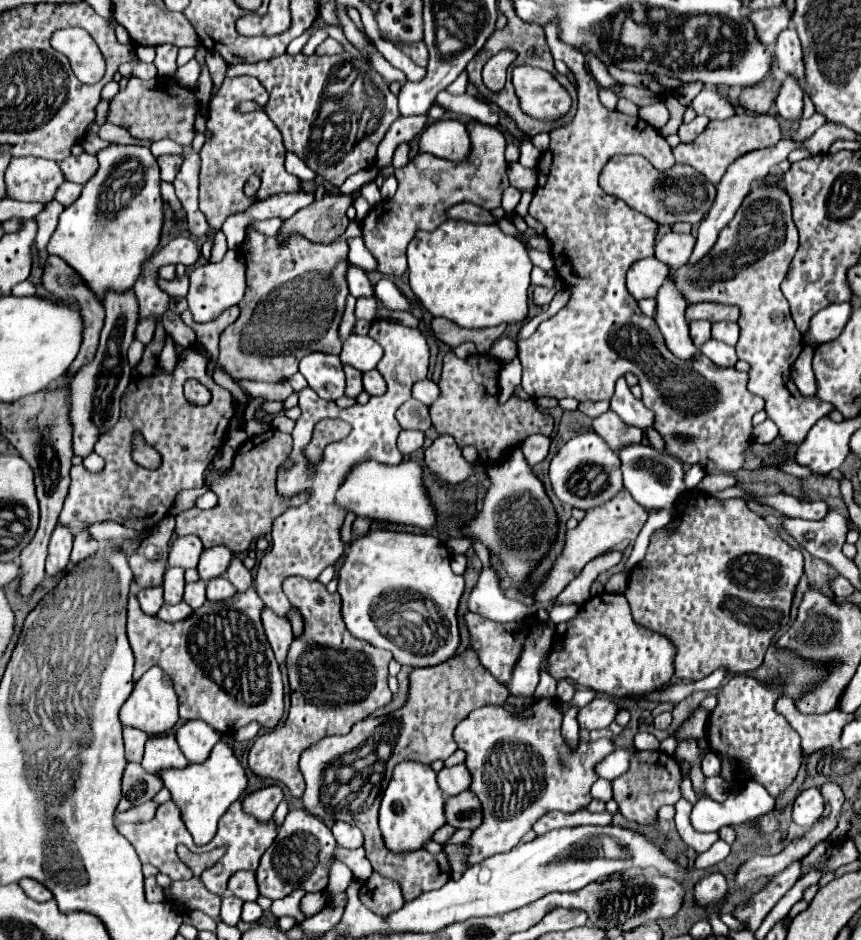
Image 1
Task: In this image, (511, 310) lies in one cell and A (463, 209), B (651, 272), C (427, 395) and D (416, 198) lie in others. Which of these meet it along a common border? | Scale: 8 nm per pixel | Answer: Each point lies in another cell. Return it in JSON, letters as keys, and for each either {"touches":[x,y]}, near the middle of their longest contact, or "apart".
{"A":{"touches":[472,221]},"B":"apart","C":"apart","D":{"touches":[414,236]}}

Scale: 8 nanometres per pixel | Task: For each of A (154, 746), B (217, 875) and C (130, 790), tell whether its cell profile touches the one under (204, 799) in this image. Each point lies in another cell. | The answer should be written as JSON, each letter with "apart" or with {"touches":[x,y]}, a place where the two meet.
{"A":{"touches":[173,767]},"B":{"touches":[221,818]},"C":{"touches":[160,780]}}

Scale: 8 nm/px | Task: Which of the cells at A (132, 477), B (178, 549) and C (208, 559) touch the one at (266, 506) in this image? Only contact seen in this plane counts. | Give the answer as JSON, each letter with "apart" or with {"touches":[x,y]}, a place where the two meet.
{"A":{"touches":[205,476]},"B":{"touches":[194,535]},"C":{"touches":[222,545]}}

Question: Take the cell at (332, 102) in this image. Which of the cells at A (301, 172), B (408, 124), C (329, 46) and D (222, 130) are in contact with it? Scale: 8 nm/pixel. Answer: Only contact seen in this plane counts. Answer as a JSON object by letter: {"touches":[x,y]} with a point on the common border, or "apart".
{"A":{"touches":[303,160]},"B":{"touches":[381,139]},"C":{"touches":[329,54]},"D":{"touches":[264,104]}}

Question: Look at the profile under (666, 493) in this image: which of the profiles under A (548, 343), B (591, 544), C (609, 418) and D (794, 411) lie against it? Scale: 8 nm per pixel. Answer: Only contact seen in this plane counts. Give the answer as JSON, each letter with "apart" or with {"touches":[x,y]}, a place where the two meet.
{"A":{"touches":[676,457]},"B":{"touches":[635,499]},"C":{"touches":[628,443]},"D":"apart"}

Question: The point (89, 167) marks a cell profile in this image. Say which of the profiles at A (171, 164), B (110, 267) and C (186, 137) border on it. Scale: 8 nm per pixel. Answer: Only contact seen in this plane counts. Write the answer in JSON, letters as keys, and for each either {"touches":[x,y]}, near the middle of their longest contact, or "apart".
{"A":"apart","B":{"touches":[96,170]},"C":"apart"}

